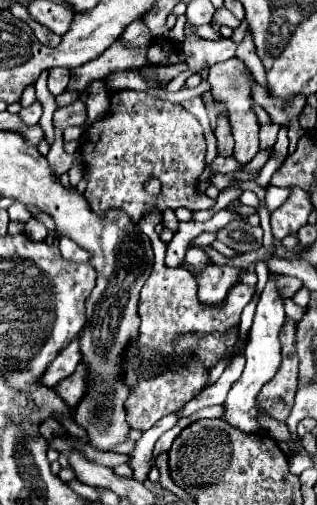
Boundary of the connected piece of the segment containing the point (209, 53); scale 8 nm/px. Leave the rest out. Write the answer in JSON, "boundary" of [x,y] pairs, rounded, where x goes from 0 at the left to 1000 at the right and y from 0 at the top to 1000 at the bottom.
{"boundary":[[[593,69],[580,77],[574,101],[587,109],[587,125],[593,125],[596,137],[543,156],[524,178],[530,182],[568,178],[599,149],[625,145],[644,129],[675,129],[675,125],[694,125],[694,121],[732,117],[744,109],[744,97],[748,89],[729,75],[666,83],[656,77],[625,73],[625,69]]]}

